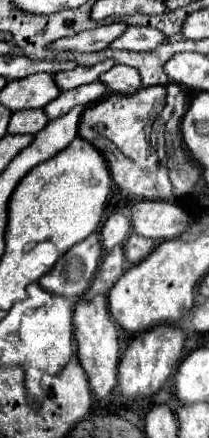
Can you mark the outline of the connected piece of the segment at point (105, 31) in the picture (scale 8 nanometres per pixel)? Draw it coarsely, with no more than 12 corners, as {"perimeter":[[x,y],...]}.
{"perimeter":[[118,22],[52,42],[50,50],[98,52],[126,28]]}

